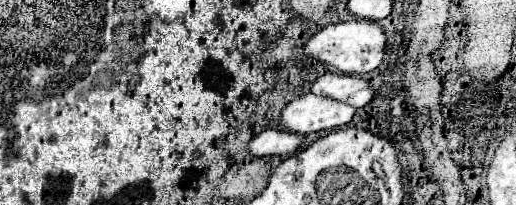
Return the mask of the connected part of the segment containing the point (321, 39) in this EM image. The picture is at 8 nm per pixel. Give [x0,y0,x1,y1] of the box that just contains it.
[303,20,387,74]

